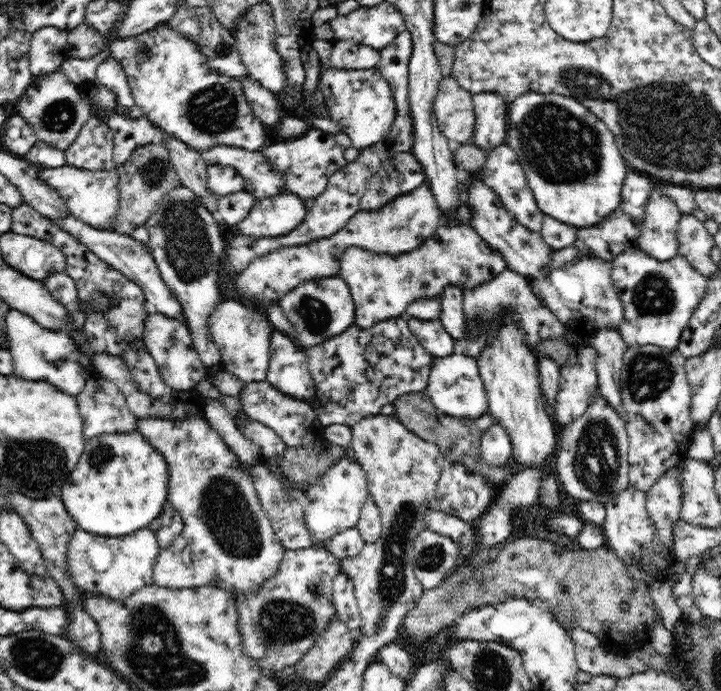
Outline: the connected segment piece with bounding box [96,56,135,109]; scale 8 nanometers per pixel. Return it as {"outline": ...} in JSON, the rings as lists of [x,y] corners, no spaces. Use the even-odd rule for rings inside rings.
{"outline":[[[112,56],[100,62],[96,69],[96,82],[100,82],[113,90],[117,103],[123,109],[135,104],[126,73],[119,62]]]}

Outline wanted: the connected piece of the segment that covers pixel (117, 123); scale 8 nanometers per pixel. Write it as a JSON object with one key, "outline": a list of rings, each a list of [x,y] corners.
{"outline":[[[123,113],[112,114],[107,125],[113,132],[113,161],[116,167],[124,164],[135,148],[156,141],[159,135],[158,128],[145,116],[129,119]]]}

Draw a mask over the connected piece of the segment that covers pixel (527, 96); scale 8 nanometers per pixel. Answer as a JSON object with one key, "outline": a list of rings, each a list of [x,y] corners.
{"outline":[[[525,92],[507,103],[507,125],[505,144],[515,150],[538,209],[544,215],[577,229],[596,228],[596,224],[620,207],[621,191],[630,167],[616,148],[612,132],[582,103],[578,104],[578,100],[556,93]]]}

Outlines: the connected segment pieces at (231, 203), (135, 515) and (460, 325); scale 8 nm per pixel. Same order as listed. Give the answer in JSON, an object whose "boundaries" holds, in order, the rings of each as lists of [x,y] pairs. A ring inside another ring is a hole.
{"boundaries":[[[[246,190],[222,197],[218,196],[218,211],[213,216],[218,222],[237,225],[249,216],[257,201]]],[[[137,430],[124,434],[100,434],[86,438],[86,447],[79,456],[76,468],[70,472],[69,479],[61,488],[61,498],[78,528],[98,535],[121,537],[147,528],[152,520],[160,516],[167,502],[168,477],[164,456],[154,450]]],[[[446,286],[444,292],[438,296],[438,300],[441,305],[439,321],[457,344],[460,338],[464,338],[464,332],[466,332],[463,290],[457,286]]]]}

